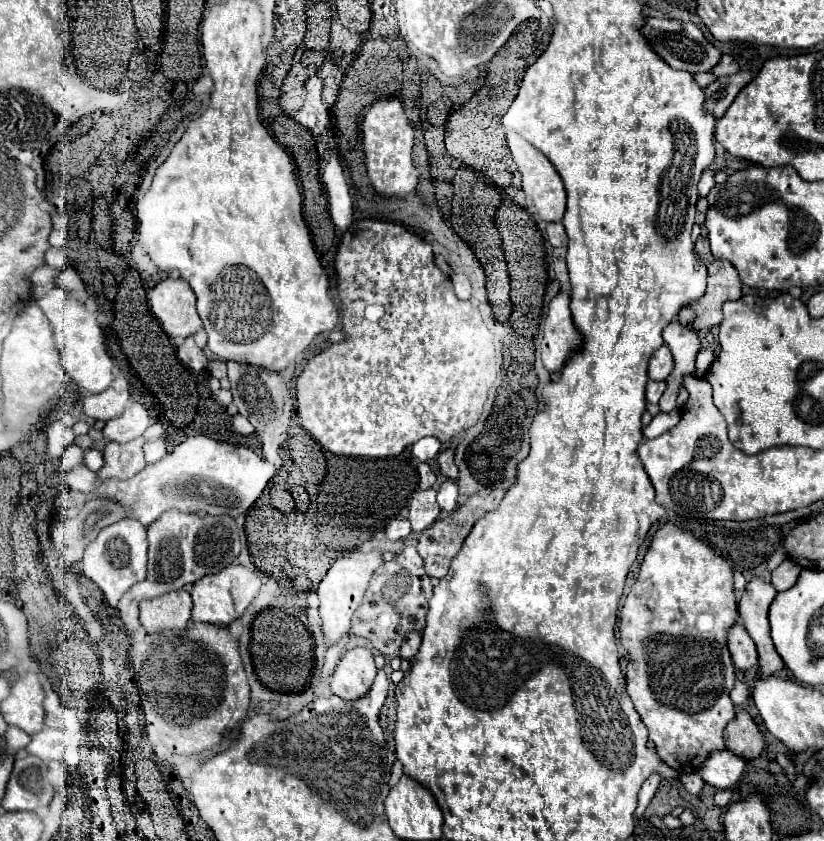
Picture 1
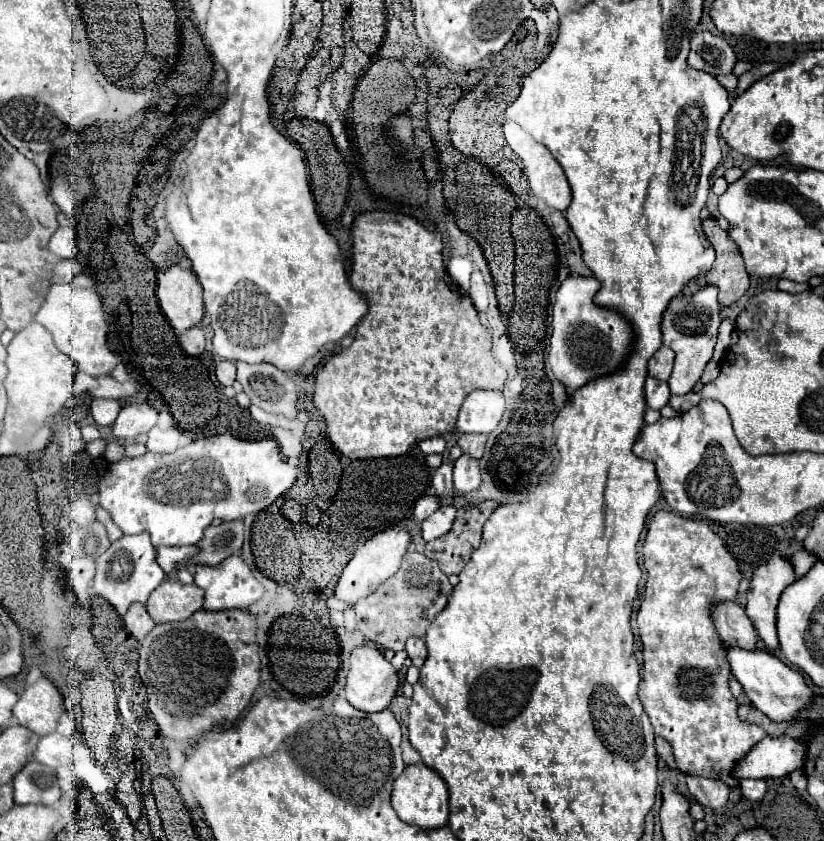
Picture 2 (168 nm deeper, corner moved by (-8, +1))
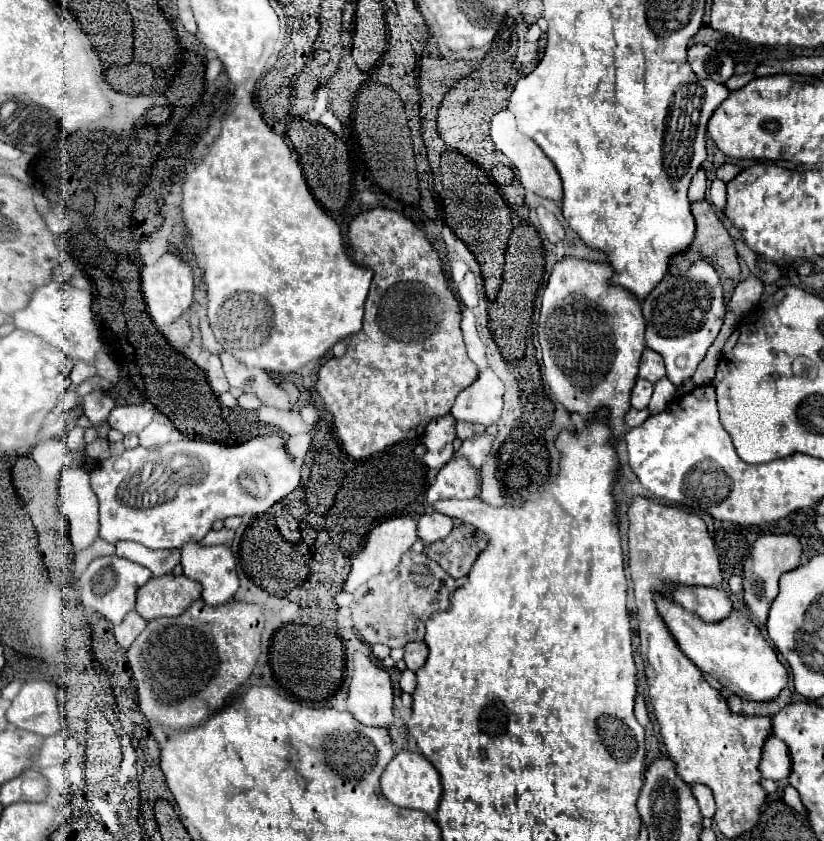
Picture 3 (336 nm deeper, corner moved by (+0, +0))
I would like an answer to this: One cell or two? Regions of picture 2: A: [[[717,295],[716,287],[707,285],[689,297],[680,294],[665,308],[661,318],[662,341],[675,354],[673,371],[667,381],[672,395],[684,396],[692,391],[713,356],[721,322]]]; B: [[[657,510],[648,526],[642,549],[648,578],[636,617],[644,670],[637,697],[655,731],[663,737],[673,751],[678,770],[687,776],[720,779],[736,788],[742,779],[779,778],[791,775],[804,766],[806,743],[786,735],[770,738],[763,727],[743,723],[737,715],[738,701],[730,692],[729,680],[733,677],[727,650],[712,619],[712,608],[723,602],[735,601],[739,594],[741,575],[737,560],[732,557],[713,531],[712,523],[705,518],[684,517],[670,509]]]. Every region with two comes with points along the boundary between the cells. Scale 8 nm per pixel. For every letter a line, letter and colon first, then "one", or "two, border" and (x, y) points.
A: one
B: two, border (765, 736), (756, 742), (730, 769), (730, 776), (737, 783)

